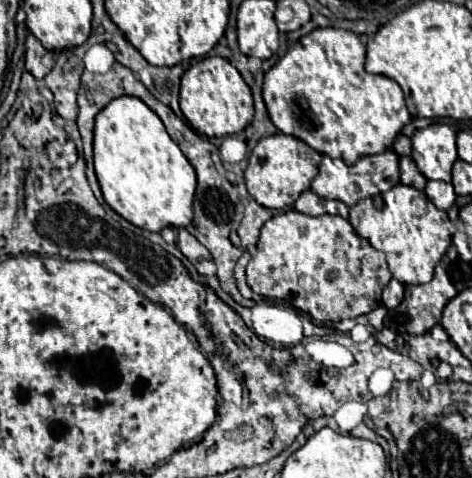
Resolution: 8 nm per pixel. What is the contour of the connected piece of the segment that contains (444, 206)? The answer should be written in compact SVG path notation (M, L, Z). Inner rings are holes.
M429 180L427 186L425 186L425 194L441 210L449 210L453 206L453 202L455 202L455 190L453 190L453 186L449 182Z

